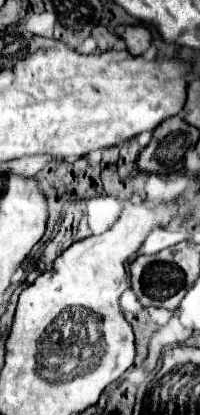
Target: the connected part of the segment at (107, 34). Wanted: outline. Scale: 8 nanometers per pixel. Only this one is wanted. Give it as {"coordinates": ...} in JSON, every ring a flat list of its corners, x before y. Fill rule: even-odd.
{"coordinates":[[97,26,95,30,93,30,93,36,97,38,97,42,99,42,99,50,101,52,105,52,105,50,111,50,117,42,119,42,119,36,115,36,111,30,107,30,105,26]]}

